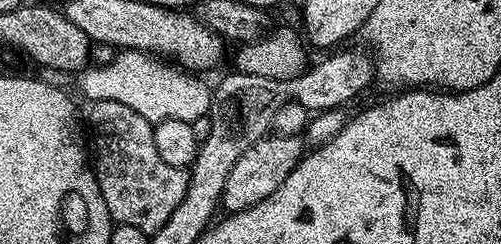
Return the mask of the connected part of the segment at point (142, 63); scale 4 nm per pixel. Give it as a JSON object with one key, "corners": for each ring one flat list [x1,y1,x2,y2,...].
{"corners":[[121,49,116,55,118,56,113,62,108,62,105,66,89,65,79,75,80,90,88,97,89,103,98,100,118,100,118,104,134,108,138,116,153,124,171,118,192,123,209,113,208,109,211,108,212,102,214,103,214,94,210,86,208,90,206,83,196,79,199,77,162,66,157,57,141,50]]}

